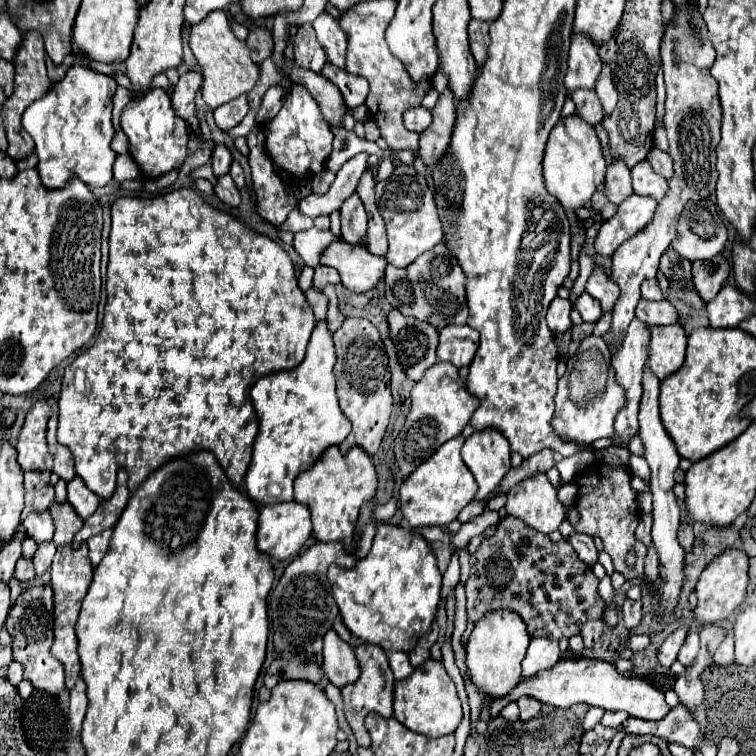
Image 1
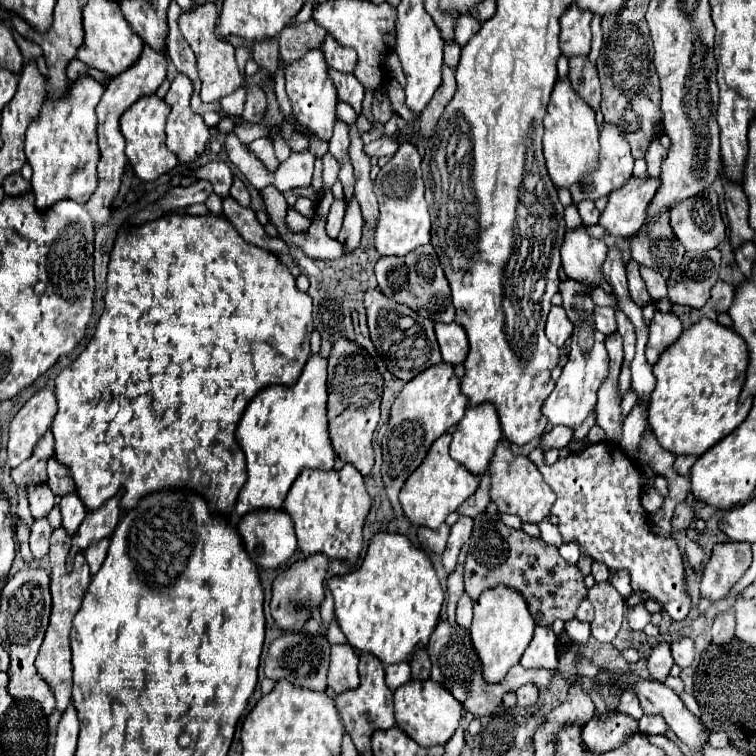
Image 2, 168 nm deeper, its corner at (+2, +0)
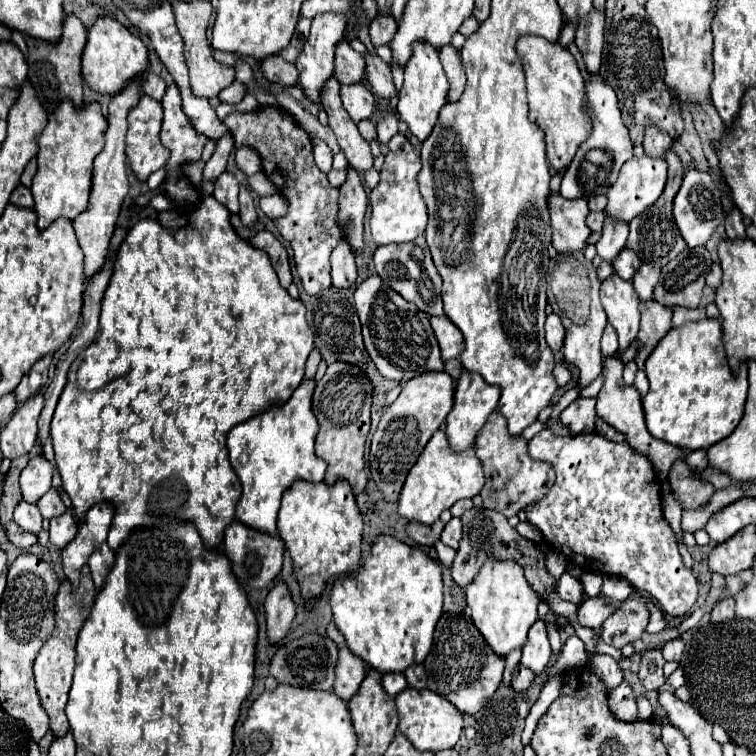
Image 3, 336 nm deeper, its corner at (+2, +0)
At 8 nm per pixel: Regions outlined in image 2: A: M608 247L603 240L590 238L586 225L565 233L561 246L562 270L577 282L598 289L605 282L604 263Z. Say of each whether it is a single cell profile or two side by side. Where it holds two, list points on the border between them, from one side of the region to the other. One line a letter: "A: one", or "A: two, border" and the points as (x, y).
A: one

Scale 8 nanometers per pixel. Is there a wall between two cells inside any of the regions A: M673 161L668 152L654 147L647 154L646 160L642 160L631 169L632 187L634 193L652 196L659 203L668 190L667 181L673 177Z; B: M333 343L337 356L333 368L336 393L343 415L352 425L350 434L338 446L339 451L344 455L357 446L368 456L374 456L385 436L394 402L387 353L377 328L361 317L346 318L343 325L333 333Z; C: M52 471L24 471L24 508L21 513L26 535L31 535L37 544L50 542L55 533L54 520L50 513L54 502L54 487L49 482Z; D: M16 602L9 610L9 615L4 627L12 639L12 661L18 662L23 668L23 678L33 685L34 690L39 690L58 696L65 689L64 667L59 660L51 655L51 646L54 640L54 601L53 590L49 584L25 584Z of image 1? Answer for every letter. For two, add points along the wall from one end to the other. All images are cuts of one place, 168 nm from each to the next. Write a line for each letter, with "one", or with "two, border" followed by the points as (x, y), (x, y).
A: two, border (646, 158), (652, 169), (660, 173), (667, 180)
B: one
C: two, border (49, 509), (45, 509), (42, 512), (33, 510), (22, 519)
D: one

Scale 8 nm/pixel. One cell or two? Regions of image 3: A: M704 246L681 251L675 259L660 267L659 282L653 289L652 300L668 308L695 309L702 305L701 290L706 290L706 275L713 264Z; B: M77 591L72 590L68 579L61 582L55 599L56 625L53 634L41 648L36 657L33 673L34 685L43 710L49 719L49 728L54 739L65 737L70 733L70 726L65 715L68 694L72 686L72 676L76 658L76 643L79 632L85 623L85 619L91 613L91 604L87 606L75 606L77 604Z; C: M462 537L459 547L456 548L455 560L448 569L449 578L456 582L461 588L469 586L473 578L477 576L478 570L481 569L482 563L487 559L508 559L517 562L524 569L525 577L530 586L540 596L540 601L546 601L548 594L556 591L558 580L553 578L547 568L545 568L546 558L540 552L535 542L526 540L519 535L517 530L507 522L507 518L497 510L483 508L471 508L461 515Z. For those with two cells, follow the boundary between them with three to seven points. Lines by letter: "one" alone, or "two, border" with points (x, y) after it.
A: one
B: one
C: one

